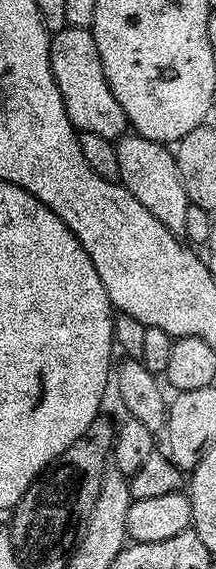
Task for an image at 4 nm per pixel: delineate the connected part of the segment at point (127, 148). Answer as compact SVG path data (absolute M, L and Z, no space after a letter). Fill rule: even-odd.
M128 132L115 142L117 152L117 168L119 182L129 193L137 196L169 232L182 235L185 228L185 212L189 205L185 196L185 188L181 184L181 176L177 176L177 164L170 145L154 142L145 136Z

